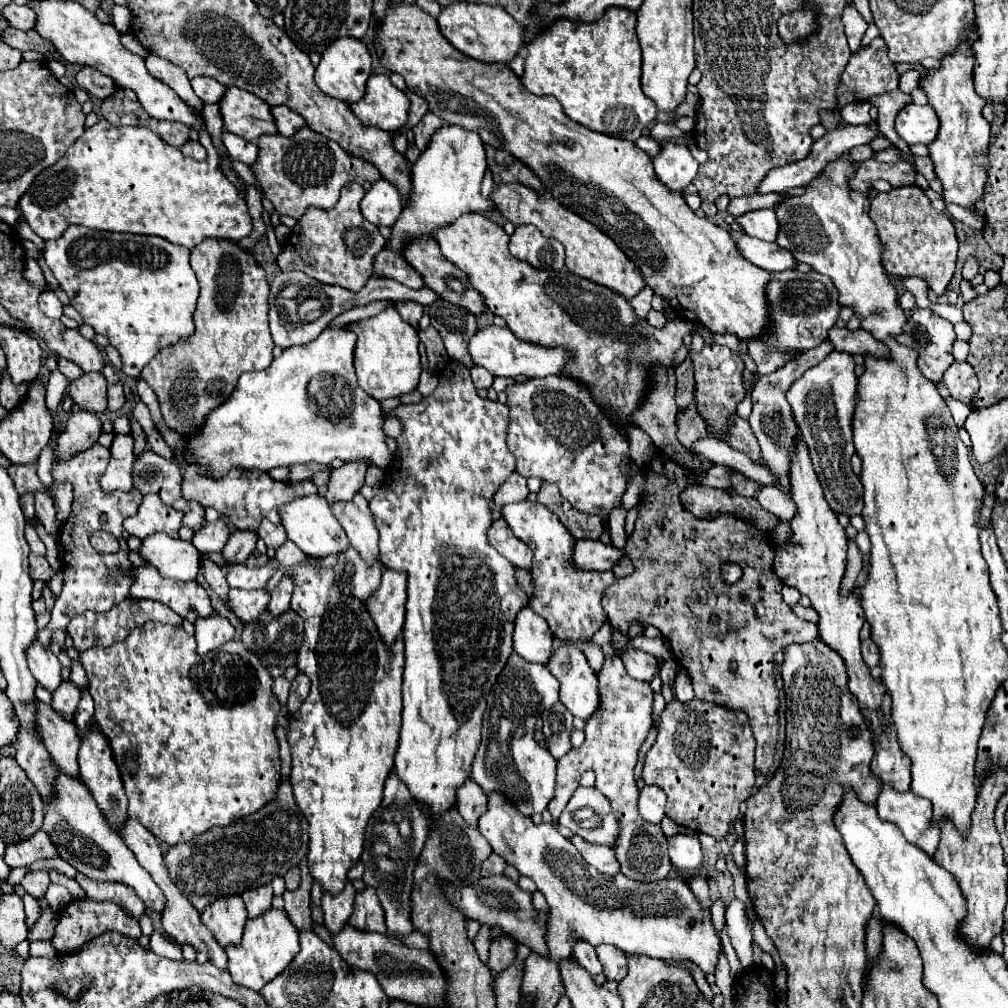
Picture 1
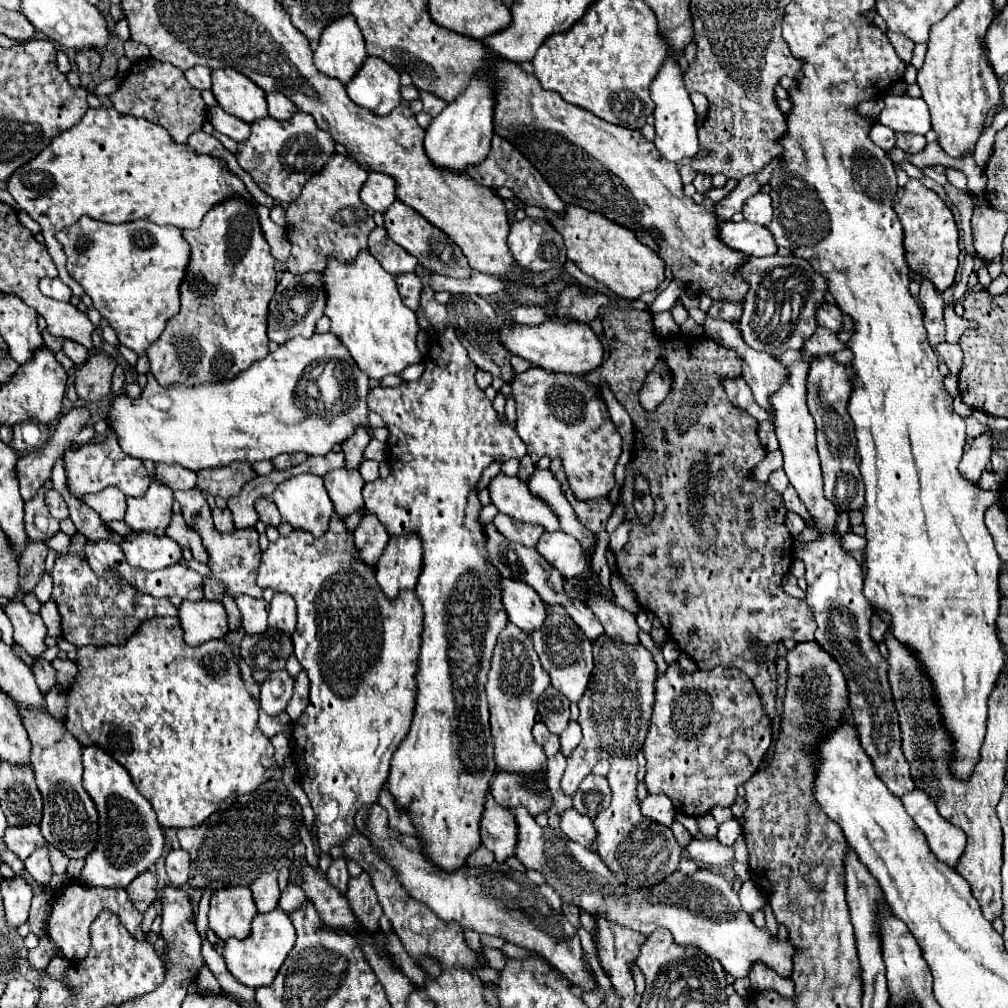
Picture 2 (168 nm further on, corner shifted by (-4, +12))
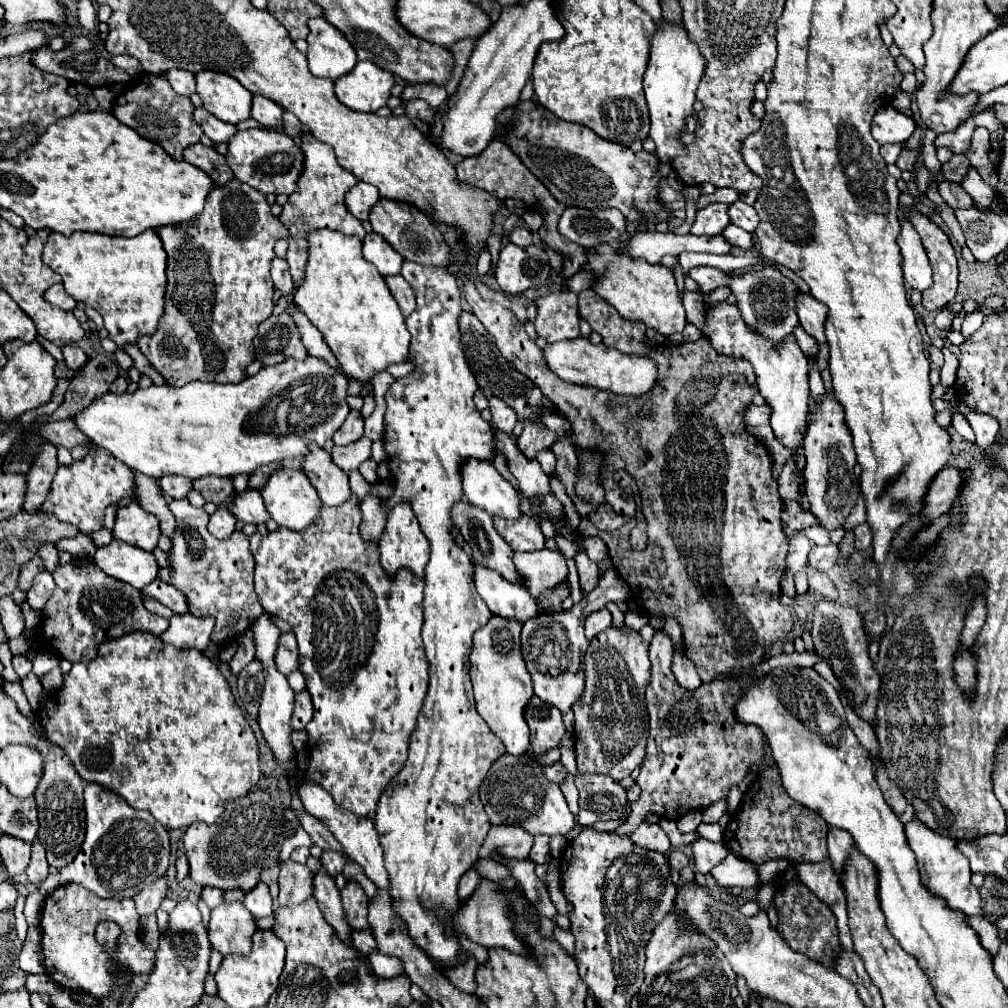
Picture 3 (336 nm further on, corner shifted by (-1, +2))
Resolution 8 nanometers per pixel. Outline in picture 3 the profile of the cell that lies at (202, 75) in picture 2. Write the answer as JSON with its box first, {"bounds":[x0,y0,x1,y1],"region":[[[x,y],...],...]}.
{"bounds":[161,69,195,95],"region":[[[169,69],[167,73],[161,73],[169,85],[179,93],[179,95],[193,95],[195,93],[195,77],[193,73],[187,73],[187,71],[181,71],[181,69]]]}

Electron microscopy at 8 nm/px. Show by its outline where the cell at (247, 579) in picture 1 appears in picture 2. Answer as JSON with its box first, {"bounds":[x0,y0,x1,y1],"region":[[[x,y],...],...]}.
{"bounds":[258,515,422,853],"region":[[[338,515],[332,517],[326,535],[320,539],[314,539],[308,531],[294,529],[288,537],[280,537],[278,541],[270,543],[270,547],[262,553],[262,563],[258,569],[258,585],[262,589],[272,587],[274,591],[290,593],[298,605],[298,623],[296,623],[296,631],[292,635],[292,641],[294,641],[294,655],[298,657],[300,665],[304,667],[304,671],[308,673],[308,679],[310,679],[310,703],[292,725],[292,737],[294,737],[292,757],[302,765],[302,775],[304,775],[302,777],[302,789],[308,795],[308,799],[312,801],[312,807],[316,811],[316,831],[318,831],[320,849],[322,849],[322,853],[330,853],[332,847],[342,845],[350,837],[350,831],[356,831],[354,815],[358,813],[358,807],[370,807],[370,803],[378,801],[378,793],[386,783],[386,775],[390,773],[390,759],[392,759],[396,747],[400,745],[400,741],[408,733],[408,727],[410,727],[410,721],[414,715],[414,699],[416,699],[414,697],[414,673],[418,669],[418,649],[420,649],[420,633],[422,633],[422,605],[418,603],[414,591],[402,593],[396,601],[388,601],[382,595],[382,591],[376,583],[374,569],[366,567],[358,559],[354,541],[346,533],[344,519]]]}

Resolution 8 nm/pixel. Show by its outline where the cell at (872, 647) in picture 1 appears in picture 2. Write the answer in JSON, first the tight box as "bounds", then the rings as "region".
{"bounds":[870,615,888,643],"region":[[[872,615],[872,633],[870,633],[872,639],[874,639],[876,643],[882,643],[886,631],[888,631],[888,625],[886,625],[878,615]]]}

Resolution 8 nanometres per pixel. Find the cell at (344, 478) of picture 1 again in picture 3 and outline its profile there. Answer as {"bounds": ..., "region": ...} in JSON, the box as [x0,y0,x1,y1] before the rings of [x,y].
{"bounds":[333,409,363,445],"region":[[[351,409],[345,423],[335,431],[333,441],[335,441],[335,445],[349,445],[361,437],[363,437],[363,417],[359,411]]]}

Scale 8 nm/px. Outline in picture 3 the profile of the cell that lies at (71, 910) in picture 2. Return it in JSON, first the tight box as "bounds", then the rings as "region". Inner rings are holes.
{"bounds":[41,885,155,997],"region":[[[61,885],[45,899],[41,917],[43,929],[43,963],[51,979],[71,991],[85,991],[95,997],[107,997],[115,979],[129,971],[131,977],[151,973],[155,965],[155,951],[147,949],[139,939],[139,913],[133,899],[101,899],[83,885]],[[99,921],[113,921],[121,927],[119,947],[105,951],[95,939]]]}

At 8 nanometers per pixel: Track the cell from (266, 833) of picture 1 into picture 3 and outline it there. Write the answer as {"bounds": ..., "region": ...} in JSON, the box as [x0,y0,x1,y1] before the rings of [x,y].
{"bounds":[185,789,285,891],"region":[[[257,789],[247,793],[247,797],[231,801],[217,823],[193,823],[185,831],[185,849],[193,883],[201,887],[219,887],[223,891],[237,887],[251,891],[259,883],[259,873],[265,867],[277,865],[285,831],[283,811],[265,791]]]}

